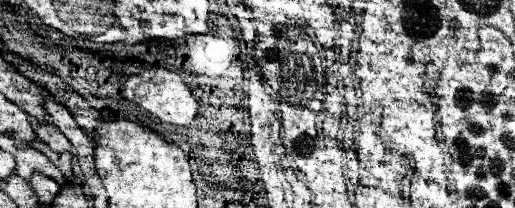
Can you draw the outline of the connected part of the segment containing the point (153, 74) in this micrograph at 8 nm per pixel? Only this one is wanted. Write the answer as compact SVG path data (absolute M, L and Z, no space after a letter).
M148 68L140 76L130 76L128 82L122 88L122 94L136 104L140 104L146 112L150 112L154 118L168 122L172 126L184 126L194 120L198 114L198 100L194 98L192 90L182 82L180 72L170 72L164 68Z

